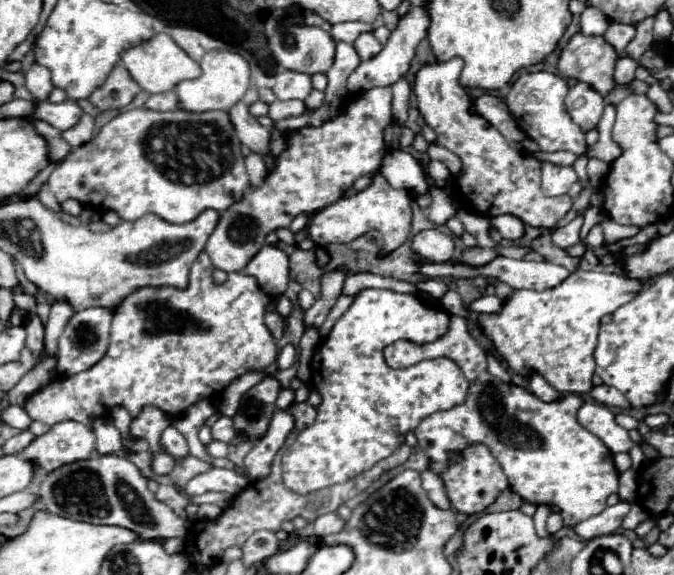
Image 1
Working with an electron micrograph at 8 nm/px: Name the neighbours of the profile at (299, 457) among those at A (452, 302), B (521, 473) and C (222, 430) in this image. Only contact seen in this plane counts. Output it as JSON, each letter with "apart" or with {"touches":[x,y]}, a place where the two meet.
{"A":{"touches":[443,309]},"B":{"touches":[427,360]},"C":"apart"}

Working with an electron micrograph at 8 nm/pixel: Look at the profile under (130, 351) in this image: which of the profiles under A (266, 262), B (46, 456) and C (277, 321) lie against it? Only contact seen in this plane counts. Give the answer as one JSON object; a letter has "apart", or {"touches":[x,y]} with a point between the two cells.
{"A":{"touches":[257,283]},"B":{"touches":[71,419]},"C":{"touches":[267,326]}}

